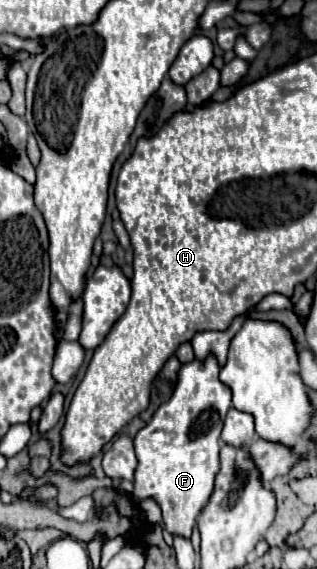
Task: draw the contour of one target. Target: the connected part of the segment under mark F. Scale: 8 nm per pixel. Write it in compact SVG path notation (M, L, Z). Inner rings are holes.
M213 355L205 361L191 361L179 369L177 387L153 419L135 435L137 469L133 479L133 497L137 501L153 499L161 507L165 529L175 537L191 537L199 513L213 493L213 481L219 471L219 435L223 419L231 407L231 393L219 381L219 365Z

